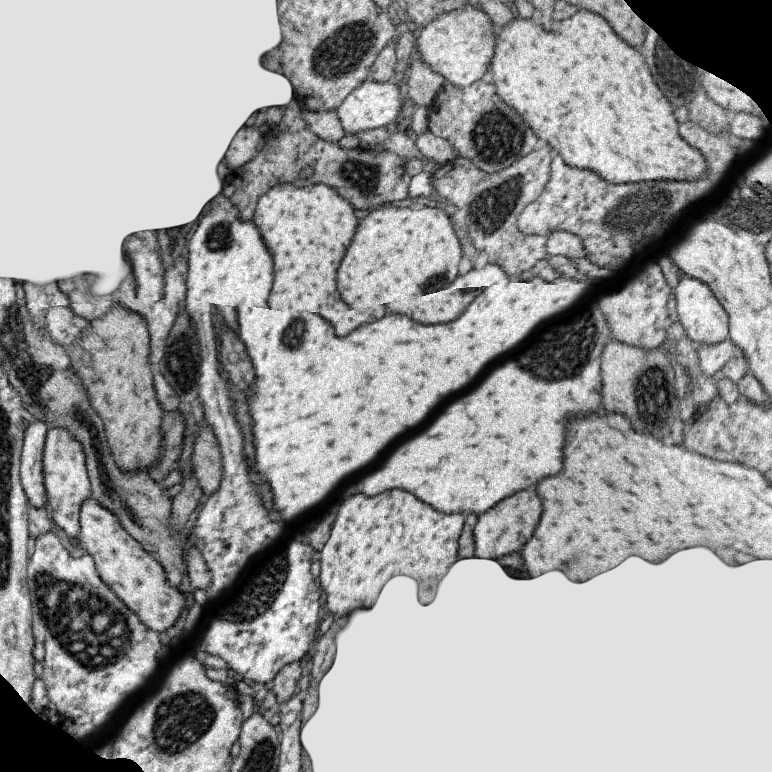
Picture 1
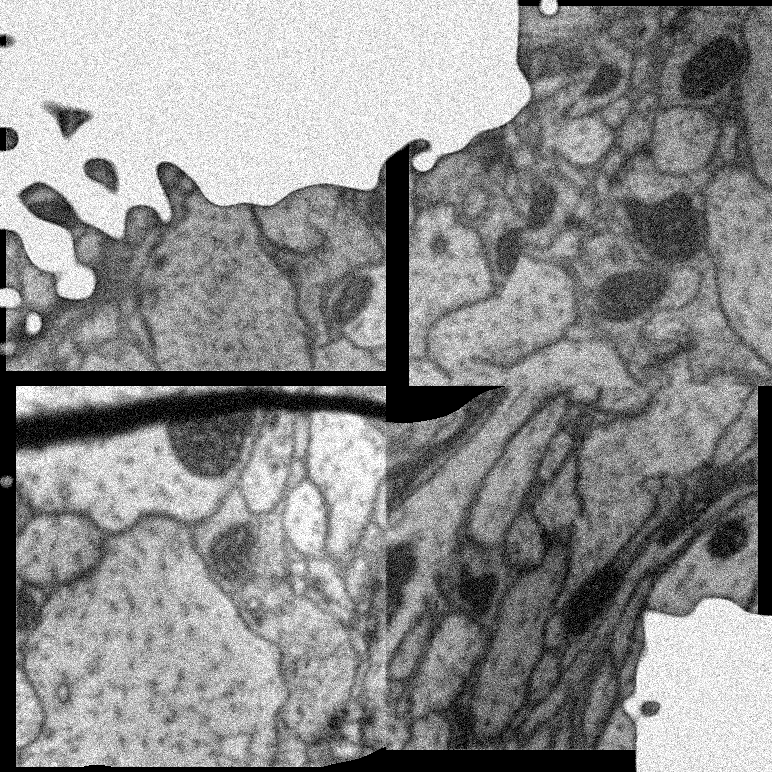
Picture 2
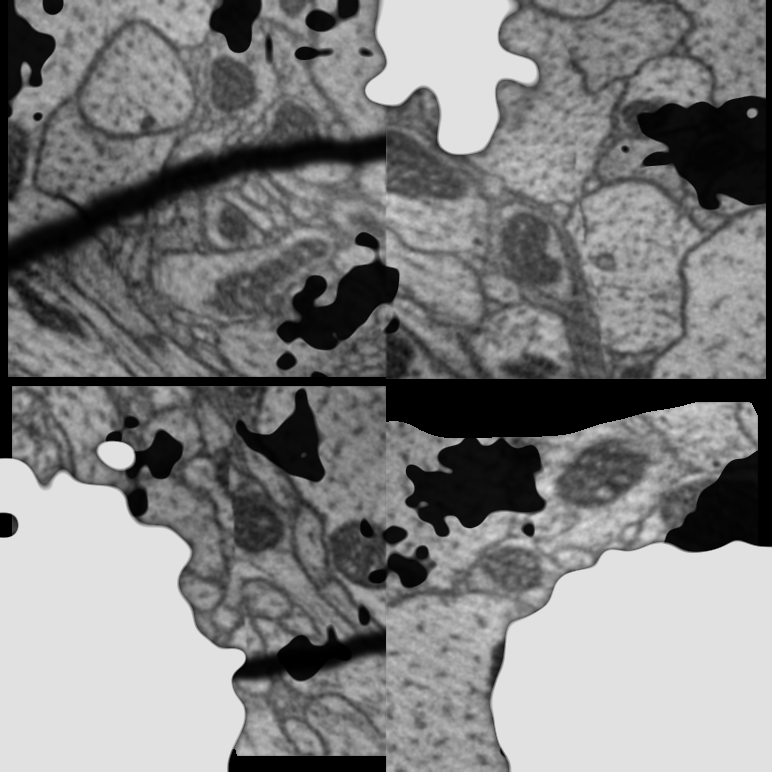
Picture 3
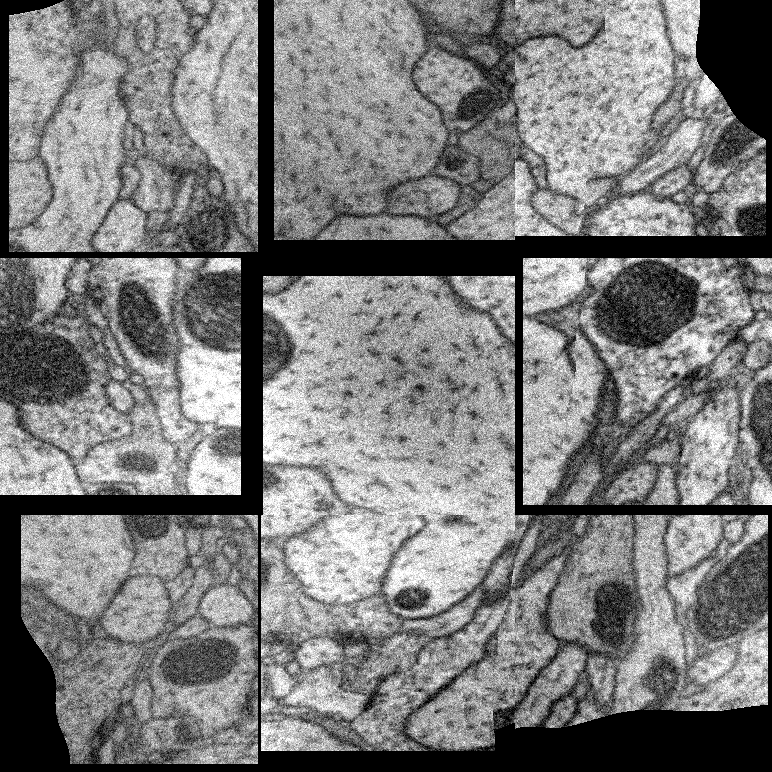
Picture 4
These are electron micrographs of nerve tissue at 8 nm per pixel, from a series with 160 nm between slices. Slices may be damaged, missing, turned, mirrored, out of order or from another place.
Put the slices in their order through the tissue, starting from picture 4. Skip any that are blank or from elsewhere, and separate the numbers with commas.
4, 1, 2, 3

